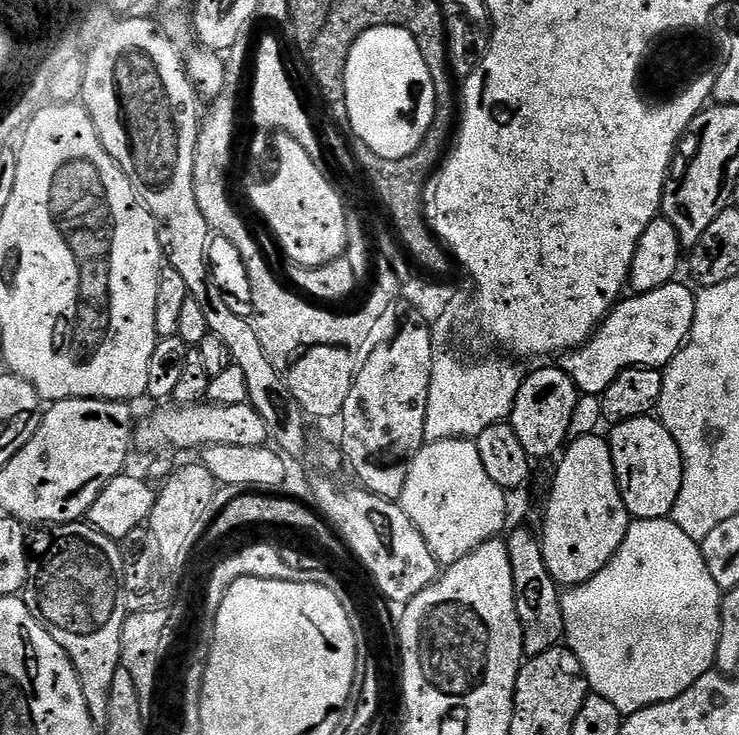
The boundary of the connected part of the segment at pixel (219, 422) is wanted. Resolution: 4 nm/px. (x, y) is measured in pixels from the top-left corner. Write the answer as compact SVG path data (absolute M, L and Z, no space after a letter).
M201 402L198 404L185 404L183 406L171 406L172 408L164 408L168 406L160 406L153 416L148 416L144 421L139 421L138 427L134 432L134 440L137 445L140 444L148 451L148 454L156 452L157 449L170 446L177 450L183 448L203 449L210 444L221 444L222 446L258 446L265 447L269 443L270 433L266 422L262 422L262 418L258 414L258 410L254 410L251 404L239 404L238 406L226 406L225 404L214 404L211 402Z

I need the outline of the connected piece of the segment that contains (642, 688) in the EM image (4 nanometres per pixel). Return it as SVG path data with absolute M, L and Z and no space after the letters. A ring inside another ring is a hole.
M671 518L633 519L626 530L626 538L622 538L622 546L618 546L612 561L606 566L602 566L602 570L598 570L598 574L594 574L594 578L569 587L561 595L560 619L564 626L563 639L566 641L567 647L571 648L578 658L578 662L582 662L582 670L588 680L589 689L595 695L606 698L606 702L610 702L610 706L614 706L614 710L618 710L621 717L627 718L643 708L678 698L678 694L690 690L690 686L694 686L694 682L698 682L698 678L702 678L702 674L713 671L720 634L721 597L722 589L716 585L714 578L710 578L710 570L700 552L700 545L694 538L690 538L690 534L684 533Z

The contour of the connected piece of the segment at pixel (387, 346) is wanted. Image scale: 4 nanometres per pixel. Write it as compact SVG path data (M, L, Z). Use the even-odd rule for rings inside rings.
M420 318L413 319L390 342L374 346L365 355L340 415L342 432L338 444L359 485L395 502L405 488L411 459L426 442L426 404L436 353L431 327Z

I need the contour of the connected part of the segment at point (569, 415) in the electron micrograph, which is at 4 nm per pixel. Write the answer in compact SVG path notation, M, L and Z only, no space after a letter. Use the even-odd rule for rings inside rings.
M558 366L540 368L537 372L529 371L525 375L518 390L518 398L514 398L510 423L514 434L518 434L518 442L522 442L522 450L526 450L529 458L539 462L547 456L555 457L569 443L574 410L581 395L576 383Z

